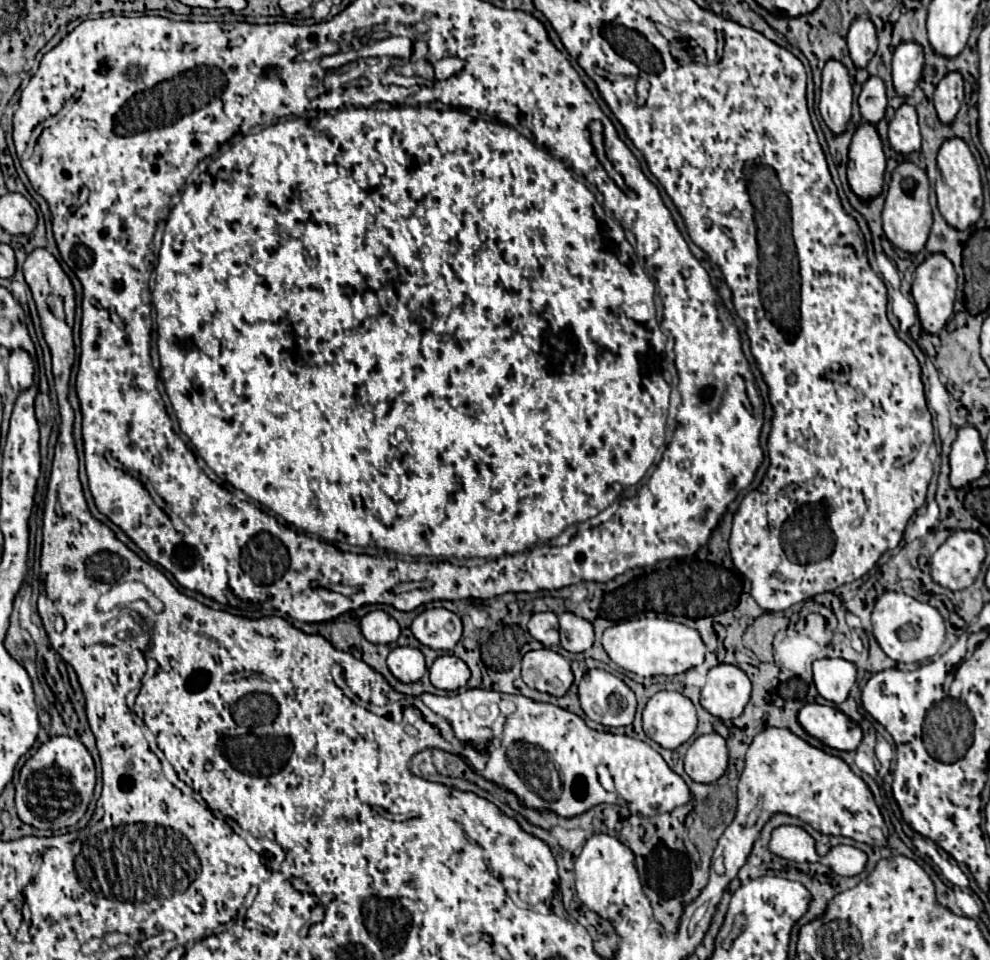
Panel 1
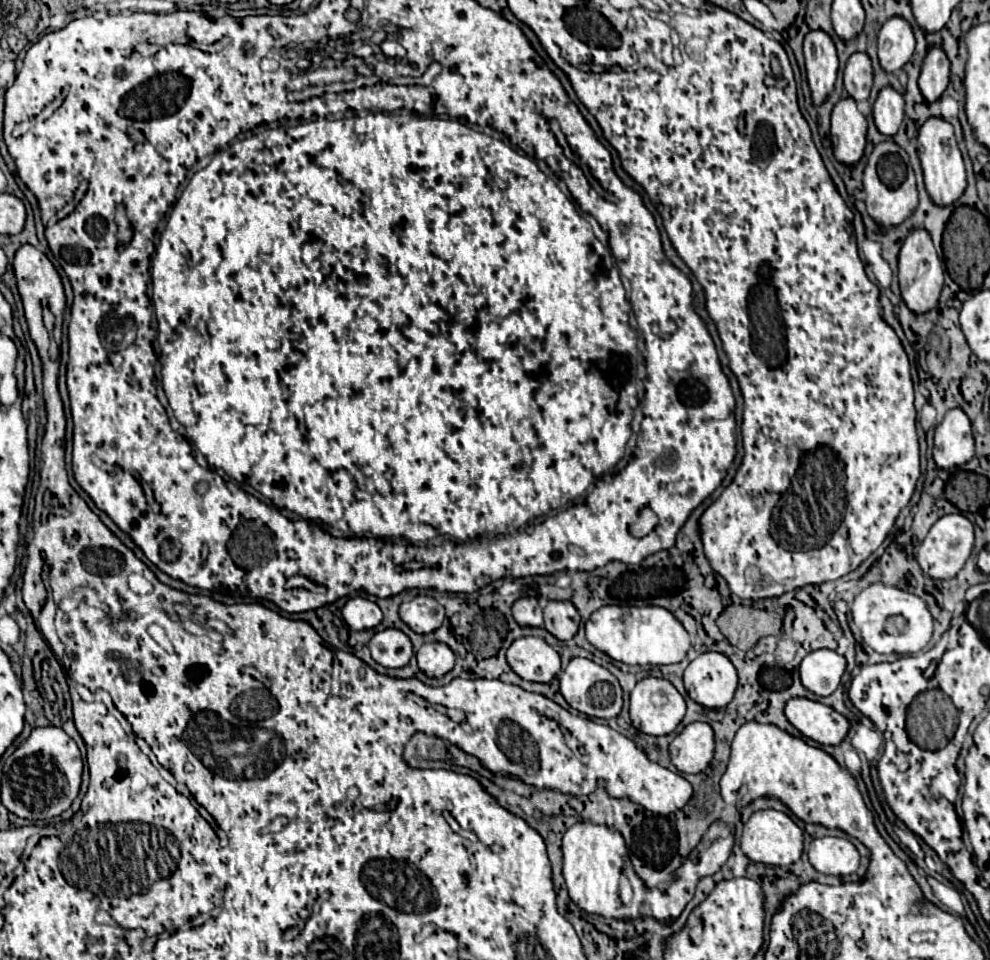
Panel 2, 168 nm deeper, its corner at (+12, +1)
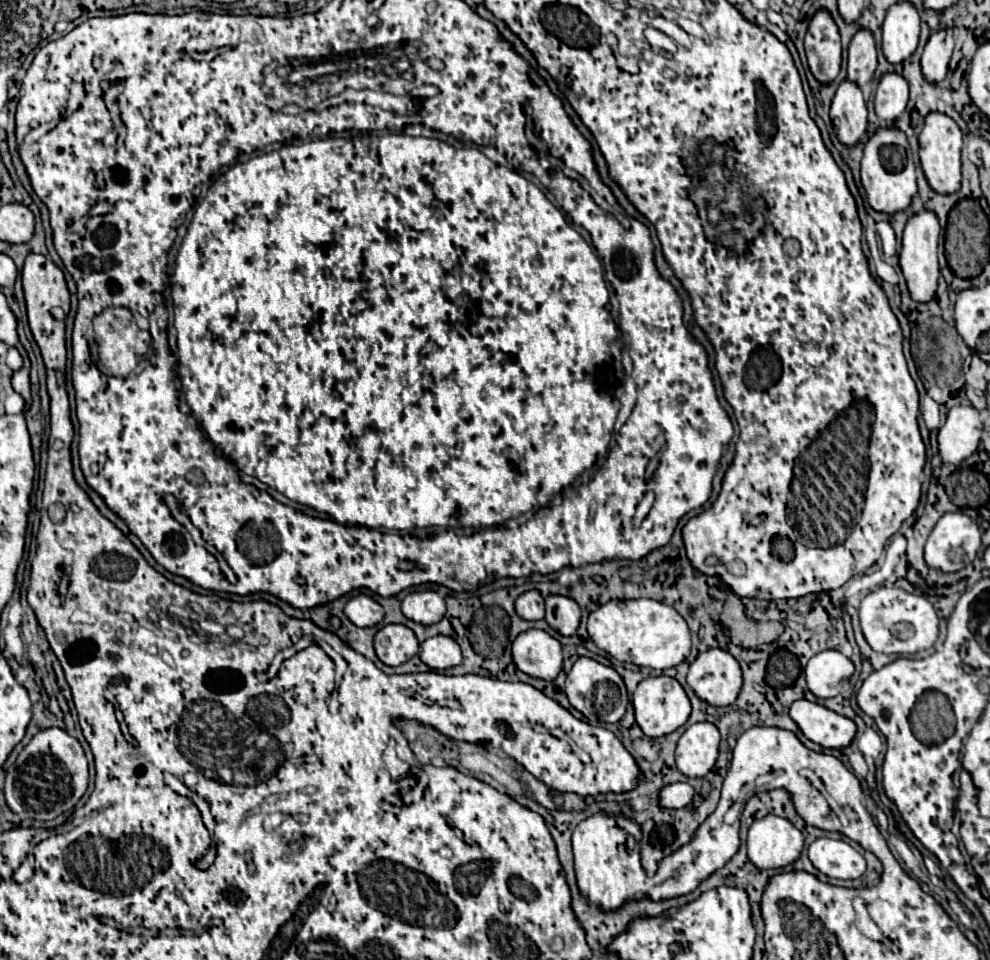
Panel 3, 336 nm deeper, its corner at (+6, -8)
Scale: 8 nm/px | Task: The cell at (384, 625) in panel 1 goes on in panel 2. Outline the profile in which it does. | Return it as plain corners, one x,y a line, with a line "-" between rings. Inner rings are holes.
351,598
341,612
343,612
343,618
349,624
349,628
353,628
357,632
359,630
373,630
383,620
379,606
367,598

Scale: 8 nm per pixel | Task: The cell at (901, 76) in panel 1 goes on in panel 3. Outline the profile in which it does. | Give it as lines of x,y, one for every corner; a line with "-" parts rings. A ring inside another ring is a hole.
911,1
893,3
883,21
883,53
891,63
907,59
919,43
919,11

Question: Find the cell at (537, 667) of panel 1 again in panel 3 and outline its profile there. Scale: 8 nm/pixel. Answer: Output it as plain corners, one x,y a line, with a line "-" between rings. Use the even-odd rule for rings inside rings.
527,629
513,641
513,661
527,675
553,681
563,667
561,643
541,629

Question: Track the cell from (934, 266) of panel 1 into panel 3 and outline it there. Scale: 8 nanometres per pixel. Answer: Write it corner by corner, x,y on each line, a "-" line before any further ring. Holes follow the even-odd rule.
923,209
919,213
915,213
913,217
907,219
905,231
903,231
903,243
901,243
901,251
899,251
899,265
901,271
907,279
909,291
913,295
913,299
927,303
929,299
933,299
933,291
937,289
937,275
939,275
939,263
937,263
937,245
939,245
939,221
937,215
929,209

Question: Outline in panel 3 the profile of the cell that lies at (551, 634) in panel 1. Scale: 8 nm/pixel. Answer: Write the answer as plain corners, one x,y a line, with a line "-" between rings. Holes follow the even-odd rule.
531,589
531,591
521,593
517,597
517,601
515,601
515,611
523,619
529,619
529,621
543,619
545,617
545,603
543,603
541,593
537,589

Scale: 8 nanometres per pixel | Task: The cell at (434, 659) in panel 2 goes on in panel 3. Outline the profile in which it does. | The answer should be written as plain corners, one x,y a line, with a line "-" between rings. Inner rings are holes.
435,635
435,637
425,639
421,643
419,657
423,663
427,663
427,667
431,667
435,671
455,667
463,659
461,647
457,645
457,641
453,637
447,637
447,635

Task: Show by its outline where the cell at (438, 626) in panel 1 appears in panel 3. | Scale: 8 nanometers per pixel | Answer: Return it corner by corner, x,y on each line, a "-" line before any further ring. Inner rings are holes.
413,591
401,601
403,613
421,625
433,625
445,615
445,601
437,591

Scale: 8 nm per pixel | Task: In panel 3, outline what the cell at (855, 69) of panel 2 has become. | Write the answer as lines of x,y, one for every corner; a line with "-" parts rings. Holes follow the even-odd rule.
859,29
849,43
847,79
857,85
863,85
873,79
875,67
877,67
877,49
873,33
869,29

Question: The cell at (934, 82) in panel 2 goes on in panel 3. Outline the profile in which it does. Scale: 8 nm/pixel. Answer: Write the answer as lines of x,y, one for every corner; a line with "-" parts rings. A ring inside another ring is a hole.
953,29
931,31
931,37
921,55
921,67
927,81
943,81
953,53

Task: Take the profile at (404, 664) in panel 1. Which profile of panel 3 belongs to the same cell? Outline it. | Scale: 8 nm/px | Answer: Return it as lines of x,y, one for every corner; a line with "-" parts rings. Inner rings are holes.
389,623
383,625
375,635
375,653
385,665
397,667
419,653
419,641
409,627

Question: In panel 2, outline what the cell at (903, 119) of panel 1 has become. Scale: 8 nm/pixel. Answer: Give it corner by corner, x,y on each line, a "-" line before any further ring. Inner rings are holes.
883,88
873,104
875,126
885,136
895,136
905,116
905,100
893,88

